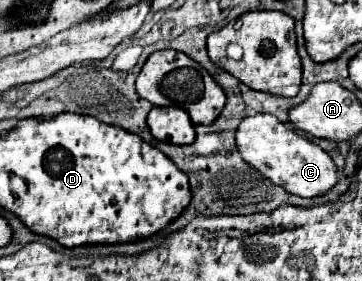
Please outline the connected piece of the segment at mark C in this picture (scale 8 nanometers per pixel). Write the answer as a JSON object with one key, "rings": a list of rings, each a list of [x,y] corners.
{"rings":[[[271,114],[245,116],[235,132],[235,142],[241,158],[247,164],[291,194],[311,198],[327,192],[337,182],[337,168],[331,156],[311,140],[295,134],[287,124],[279,122]]]}

